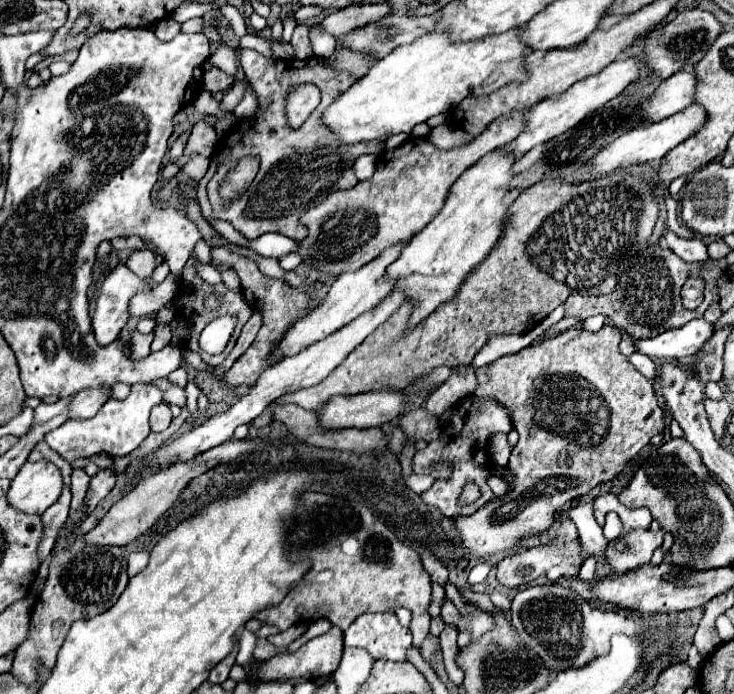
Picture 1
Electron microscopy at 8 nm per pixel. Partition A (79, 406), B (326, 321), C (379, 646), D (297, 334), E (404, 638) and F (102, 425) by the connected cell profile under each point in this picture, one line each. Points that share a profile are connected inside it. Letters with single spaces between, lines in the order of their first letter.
A
B D
C E
F

